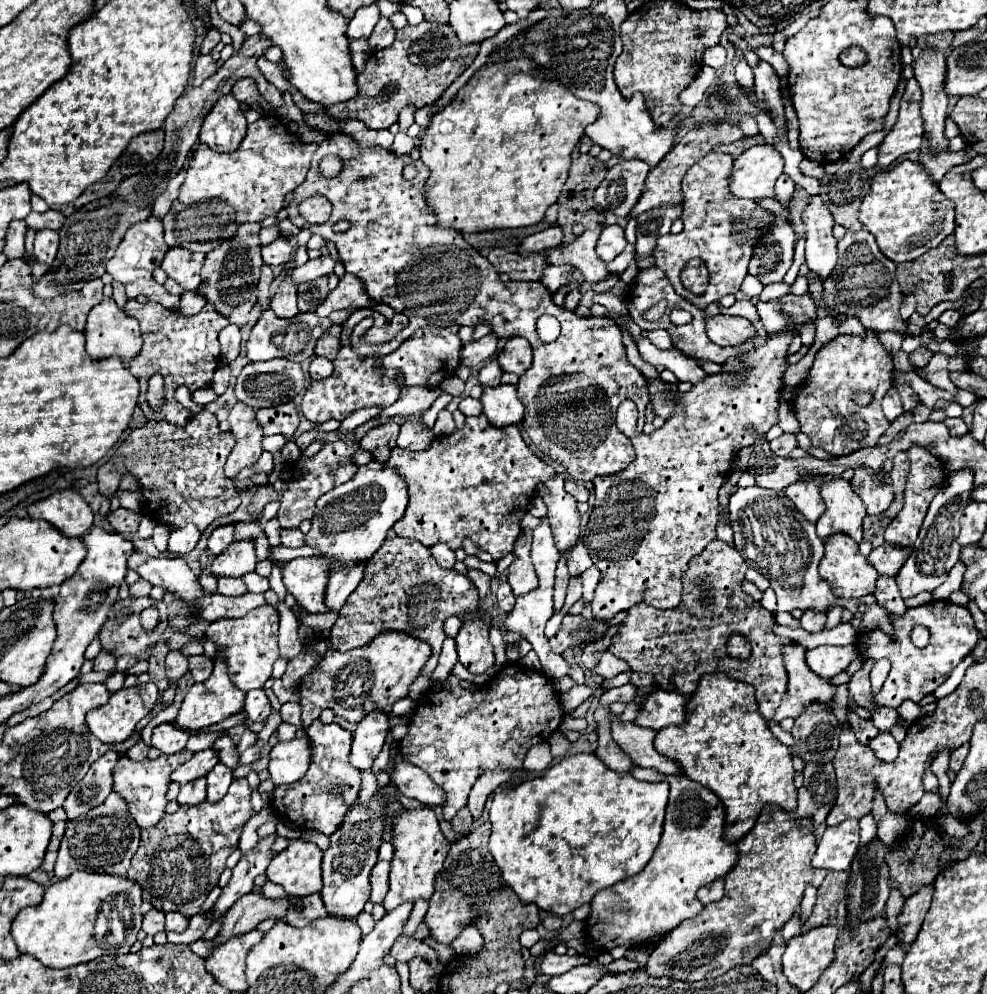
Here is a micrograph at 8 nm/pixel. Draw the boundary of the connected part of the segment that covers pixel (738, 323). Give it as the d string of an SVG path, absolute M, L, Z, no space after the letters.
M719 315L707 319L707 335L713 343L727 347L727 345L741 345L755 337L755 329L745 317L731 317Z

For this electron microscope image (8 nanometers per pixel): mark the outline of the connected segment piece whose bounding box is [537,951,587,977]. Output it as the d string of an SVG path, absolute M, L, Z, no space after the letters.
M549 951L549 953L541 959L541 963L537 965L537 971L543 973L543 975L547 975L547 977L553 977L553 975L557 975L557 973L565 973L565 971L569 971L571 967L583 965L583 963L587 963L587 957L585 957L585 955L575 955L575 957L571 957L571 955L557 955L557 953Z

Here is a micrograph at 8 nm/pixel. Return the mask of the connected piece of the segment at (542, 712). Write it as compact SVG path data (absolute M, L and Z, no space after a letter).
M511 663L493 677L491 685L485 685L479 691L459 687L459 679L453 675L443 683L427 689L417 703L415 715L409 723L409 733L399 741L399 747L409 763L421 767L445 791L443 817L445 821L451 821L455 813L467 805L469 791L481 773L489 769L521 769L527 749L533 743L547 741L551 733L557 731L563 717L565 713L561 709L559 695L551 685L551 679L537 671L523 671L521 665Z

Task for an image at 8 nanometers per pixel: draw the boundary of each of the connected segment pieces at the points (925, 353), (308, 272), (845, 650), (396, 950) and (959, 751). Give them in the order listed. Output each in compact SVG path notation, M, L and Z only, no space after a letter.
M919 347L919 349L915 349L911 355L909 355L909 363L911 365L915 365L915 367L923 367L923 365L927 365L927 361L931 359L931 351L929 349L925 349L925 347Z
M319 257L319 259L313 259L313 261L307 261L305 265L297 267L291 277L293 277L293 283L301 285L305 281L313 281L317 277L329 277L331 275L331 267L335 267L335 261L331 257Z
M821 645L815 649L809 649L805 659L807 665L813 673L817 673L819 677L831 679L837 673L845 671L847 665L857 657L857 647L855 645L843 645L843 647L835 647L835 645Z
M399 937L391 947L391 957L395 961L411 961L417 951L417 943L413 937Z
M961 745L961 747L953 749L953 753L951 753L951 765L949 765L949 769L953 773L959 773L961 771L961 765L963 765L967 753L969 753L969 745Z

